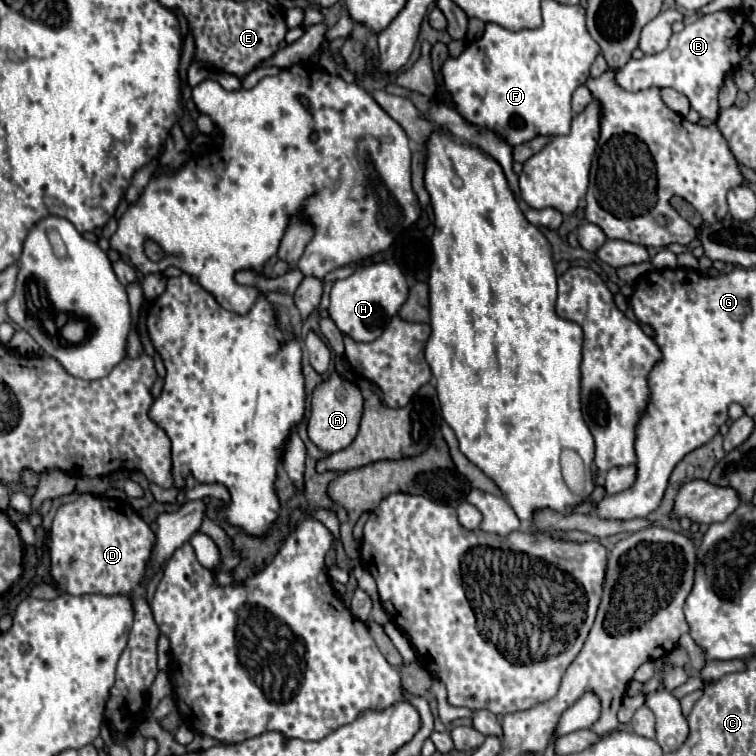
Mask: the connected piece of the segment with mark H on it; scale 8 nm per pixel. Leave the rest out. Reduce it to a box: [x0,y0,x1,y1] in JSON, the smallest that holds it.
[330,262,408,342]

